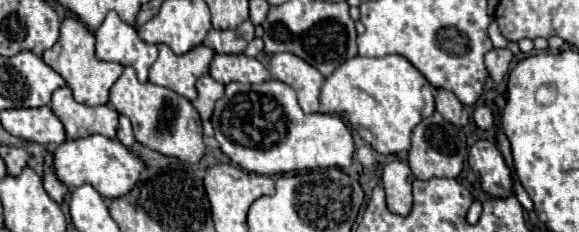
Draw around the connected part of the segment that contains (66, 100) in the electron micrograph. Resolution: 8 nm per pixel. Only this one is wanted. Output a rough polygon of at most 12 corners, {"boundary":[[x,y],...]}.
{"boundary":[[60,87],[50,109],[68,139],[92,133],[116,137],[118,111],[76,103]]}

